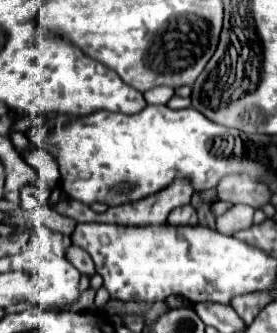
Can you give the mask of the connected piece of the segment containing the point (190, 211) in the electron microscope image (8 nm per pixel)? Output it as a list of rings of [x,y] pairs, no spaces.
[[[185,204],[181,208],[175,208],[171,214],[169,214],[169,224],[197,224],[197,212],[191,204]]]

